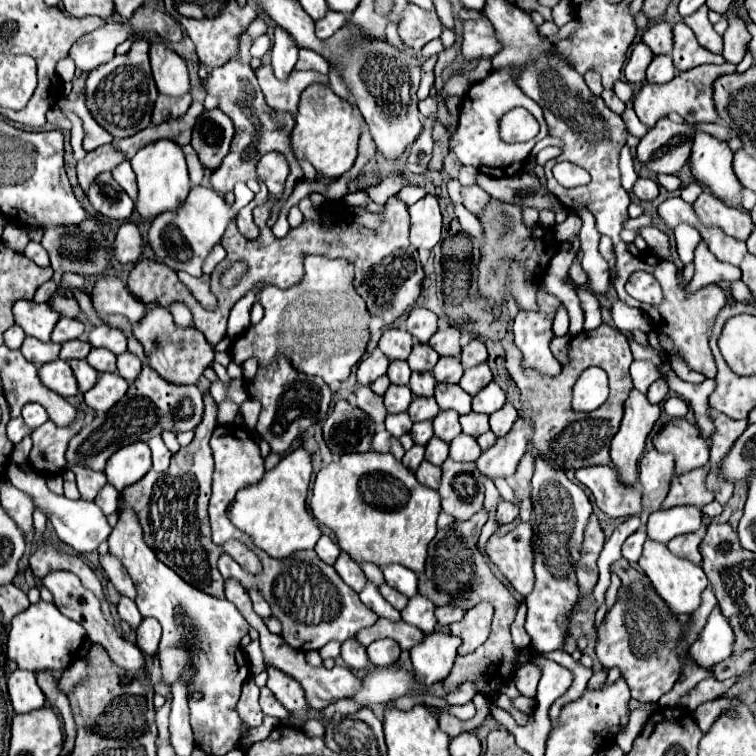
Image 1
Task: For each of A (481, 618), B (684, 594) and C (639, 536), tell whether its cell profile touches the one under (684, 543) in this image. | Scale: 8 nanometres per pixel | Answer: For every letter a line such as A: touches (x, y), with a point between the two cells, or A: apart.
A: apart
B: touches (681, 556)
C: apart

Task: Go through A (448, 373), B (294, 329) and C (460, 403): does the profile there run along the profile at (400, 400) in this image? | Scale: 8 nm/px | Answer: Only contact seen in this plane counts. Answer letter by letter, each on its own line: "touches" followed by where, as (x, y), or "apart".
A: apart
B: apart
C: apart

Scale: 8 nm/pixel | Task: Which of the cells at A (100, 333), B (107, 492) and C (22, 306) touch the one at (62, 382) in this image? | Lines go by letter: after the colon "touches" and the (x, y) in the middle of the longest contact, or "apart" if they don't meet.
A: apart
B: apart
C: apart

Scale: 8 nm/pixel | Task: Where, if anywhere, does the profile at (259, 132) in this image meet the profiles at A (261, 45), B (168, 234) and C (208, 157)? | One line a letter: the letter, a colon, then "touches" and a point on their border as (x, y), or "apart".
A: touches (252, 43)
B: touches (236, 183)
C: touches (232, 137)

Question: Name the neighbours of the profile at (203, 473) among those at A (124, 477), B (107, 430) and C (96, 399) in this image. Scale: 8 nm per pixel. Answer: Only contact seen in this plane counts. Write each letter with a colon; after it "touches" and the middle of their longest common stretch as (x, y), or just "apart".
A: touches (135, 482)
B: touches (203, 412)
C: apart

